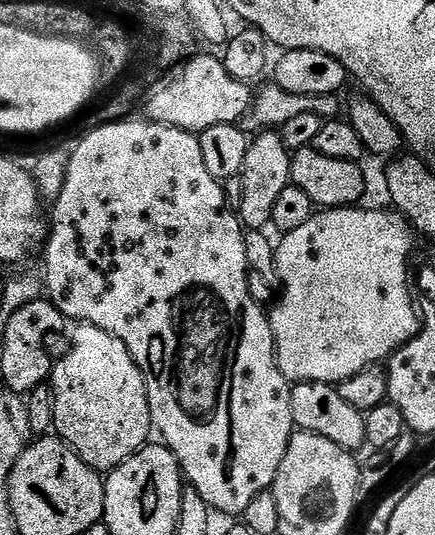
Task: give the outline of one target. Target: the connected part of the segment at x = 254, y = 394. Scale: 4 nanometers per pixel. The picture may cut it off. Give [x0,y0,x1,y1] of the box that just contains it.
[44,118,296,517]

